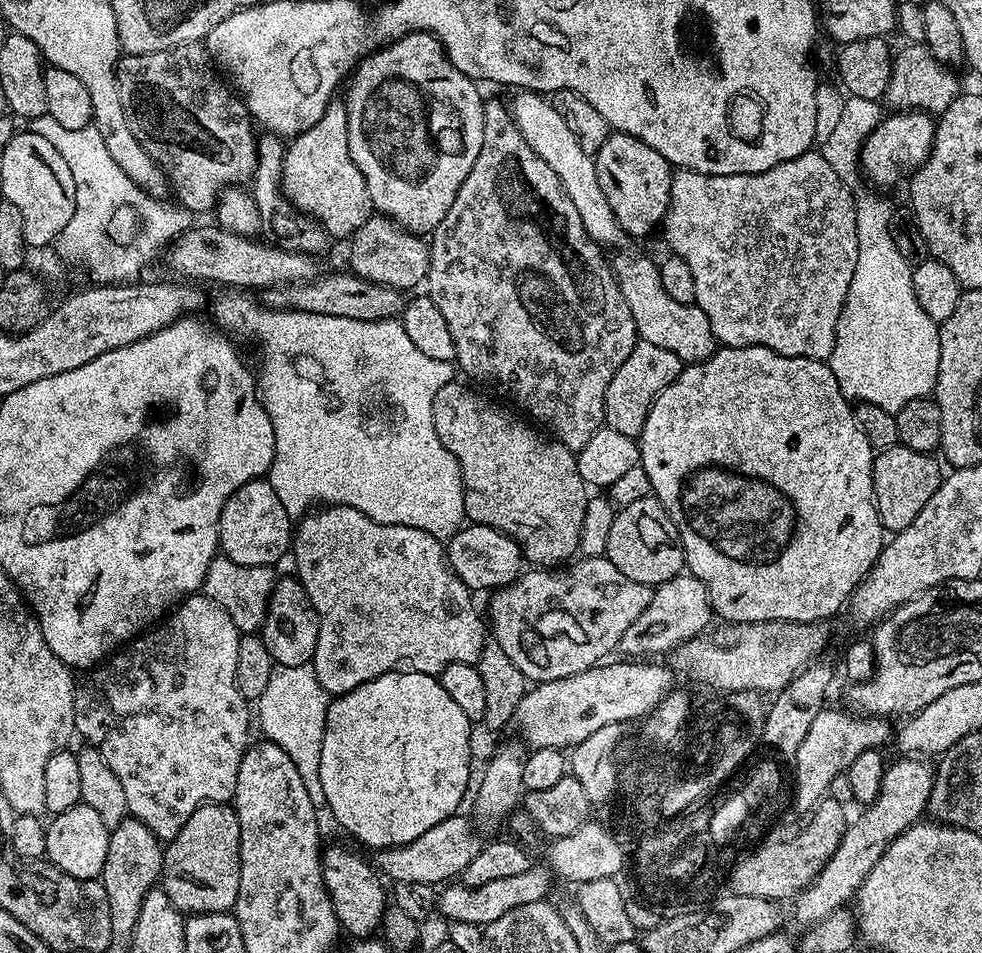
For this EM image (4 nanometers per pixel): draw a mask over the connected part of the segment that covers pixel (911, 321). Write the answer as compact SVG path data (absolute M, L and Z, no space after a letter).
M857 191L855 193L856 225L858 226L858 262L854 266L854 278L850 278L850 290L846 294L846 302L842 306L842 314L838 318L836 337L834 338L834 350L828 355L826 363L832 369L834 378L838 378L842 394L847 396L849 401L872 404L875 408L880 408L884 412L895 414L902 410L902 406L906 406L906 402L923 400L935 393L936 379L938 378L938 354L940 353L940 329L937 321L932 320L930 314L926 314L926 310L922 310L922 306L918 306L918 298L914 298L914 282L912 281L913 265L908 264L906 258L902 258L902 254L898 254L898 246L894 246L894 238L892 237L894 208L891 208L882 197L875 196L875 194L880 194L877 194L875 191L872 192Z

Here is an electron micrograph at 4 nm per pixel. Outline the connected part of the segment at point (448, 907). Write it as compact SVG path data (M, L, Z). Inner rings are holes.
M530 866L522 870L522 874L513 874L506 878L497 878L494 882L486 882L486 886L474 886L467 888L463 882L448 882L439 889L436 897L436 912L445 916L448 922L474 922L481 926L494 922L497 918L502 918L509 910L514 910L517 906L526 906L526 902L538 902L545 899L549 894L548 890L552 886L552 876L544 868Z

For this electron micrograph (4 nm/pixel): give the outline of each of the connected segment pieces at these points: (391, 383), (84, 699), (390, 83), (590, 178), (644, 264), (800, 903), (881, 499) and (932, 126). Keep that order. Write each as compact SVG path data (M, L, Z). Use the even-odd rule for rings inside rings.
M224 290L212 306L212 312L216 315L215 325L221 332L229 337L245 336L246 339L256 339L260 343L260 368L258 364L258 387L260 398L264 401L264 409L274 426L274 458L272 466L268 470L267 480L278 494L278 502L286 510L286 514L293 518L299 518L313 506L331 506L333 504L345 504L351 508L362 510L374 522L379 524L401 524L402 526L414 526L418 530L426 530L426 534L437 536L441 542L447 541L453 536L457 528L461 527L464 515L464 483L460 473L460 464L450 454L446 446L438 438L434 430L434 418L432 417L432 403L434 394L442 390L442 386L453 383L453 365L447 360L429 358L422 354L414 342L406 335L406 330L400 325L399 319L390 320L359 320L358 318L342 318L334 314L310 314L299 312L293 308L270 308L259 299L251 300L249 293L244 290Z
M193 594L175 605L157 623L140 633L131 642L123 645L119 650L112 653L103 662L96 665L87 673L83 681L79 681L76 697L74 698L74 722L79 739L84 739L91 747L98 749L106 766L114 770L118 782L122 782L122 790L126 794L126 806L131 817L141 820L161 842L173 840L182 830L186 818L194 814L203 804L227 805L236 795L238 786L238 766L242 766L244 751L250 746L248 740L248 712L250 716L249 701L242 698L242 694L236 685L236 671L238 670L238 642L242 633L230 622L230 614L222 610L209 596Z
M409 31L407 36L401 36L398 40L393 40L381 47L379 50L363 57L358 67L351 73L350 82L352 85L348 88L348 96L344 100L346 106L346 142L349 146L350 158L354 160L354 166L358 166L358 170L362 170L362 174L366 178L366 190L370 194L370 202L372 203L373 209L379 215L389 216L395 224L400 225L407 232L415 232L417 234L430 234L438 226L438 222L442 222L442 218L446 218L446 210L450 210L450 202L454 202L454 198L458 194L458 190L462 186L462 182L466 182L466 174L470 174L470 170L474 166L474 158L478 158L478 150L482 150L482 126L484 125L484 105L485 101L480 100L480 92L478 89L477 81L471 80L466 74L462 74L462 70L455 68L450 62L448 53L444 51L444 45L432 35L431 32L414 32Z
M523 90L517 91L513 96L516 96L512 104L510 103L513 124L530 146L530 150L534 150L534 154L538 154L538 158L542 158L542 162L546 162L546 166L554 170L558 182L562 182L562 188L569 195L570 202L574 202L578 215L582 217L582 226L586 226L586 234L590 234L590 238L601 246L616 248L612 250L623 249L620 247L626 242L629 243L630 237L620 225L614 210L610 210L610 202L606 202L606 194L602 194L593 153L582 150L582 146L578 146L578 138L574 138L570 126L566 126L566 118L562 118L562 114L554 110L551 99L545 98L539 92Z
M616 254L611 257L610 263L612 265L612 271L616 273L616 281L618 286L622 290L622 298L626 298L626 306L630 306L630 314L634 314L634 326L636 327L636 334L639 339L646 342L654 342L654 346L662 346L662 350L670 350L670 354L678 354L678 358L683 360L685 365L698 364L701 360L708 360L711 358L712 353L716 351L718 347L718 341L716 336L710 330L710 318L706 318L706 314L702 309L697 308L695 304L683 304L677 302L676 299L670 298L670 294L666 294L666 290L662 290L662 278L660 277L659 263L654 259L651 260L648 256L620 256L624 254Z
M908 754L904 760L896 760L887 765L882 778L882 790L873 804L867 805L857 820L849 823L844 836L838 842L838 850L822 866L822 870L812 879L809 888L795 897L796 912L805 916L808 922L815 922L837 909L847 905L860 891L862 882L874 870L878 858L894 838L898 838L910 825L917 823L925 815L928 799L936 781L933 765L916 754ZM848 900L848 901L847 901Z
M899 443L893 448L879 449L872 457L872 498L876 502L880 525L885 533L895 534L906 530L918 514L922 514L922 506L934 498L934 490L938 490L942 479L941 461L935 455L918 450L910 450Z
M896 110L888 115L885 115L880 125L869 134L864 149L860 152L863 175L869 176L877 184L877 189L892 188L900 179L903 181L906 174L915 172L930 154L936 133L936 120L927 112Z

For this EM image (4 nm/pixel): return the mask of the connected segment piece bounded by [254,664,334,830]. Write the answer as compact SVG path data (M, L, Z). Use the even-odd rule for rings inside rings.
M311 664L302 666L276 666L270 674L270 682L262 698L255 701L254 712L260 715L260 728L263 739L282 746L286 754L290 754L290 762L298 766L298 774L306 790L310 793L310 802L314 802L316 819L320 821L321 829L333 827L334 821L328 811L326 793L322 791L322 774L320 759L322 758L322 738L326 726L326 714L330 697L325 692L322 682L318 682L316 671Z

